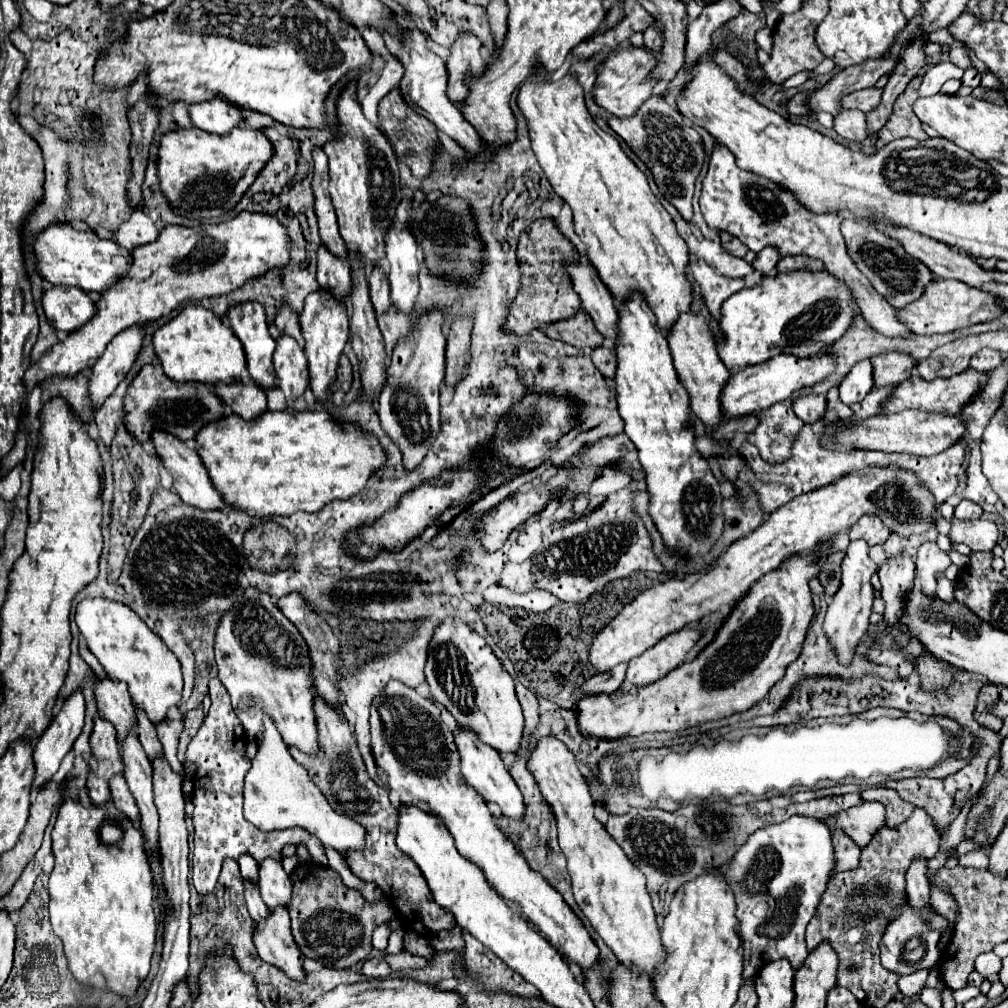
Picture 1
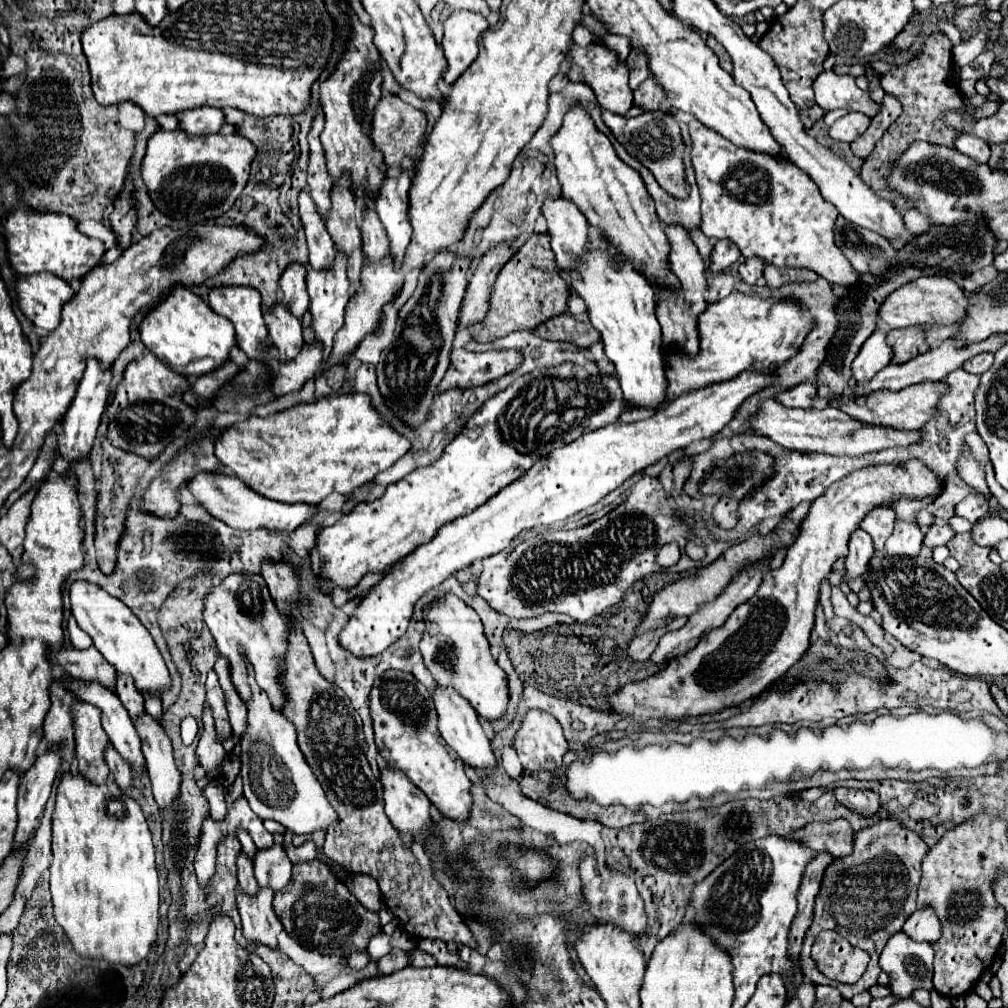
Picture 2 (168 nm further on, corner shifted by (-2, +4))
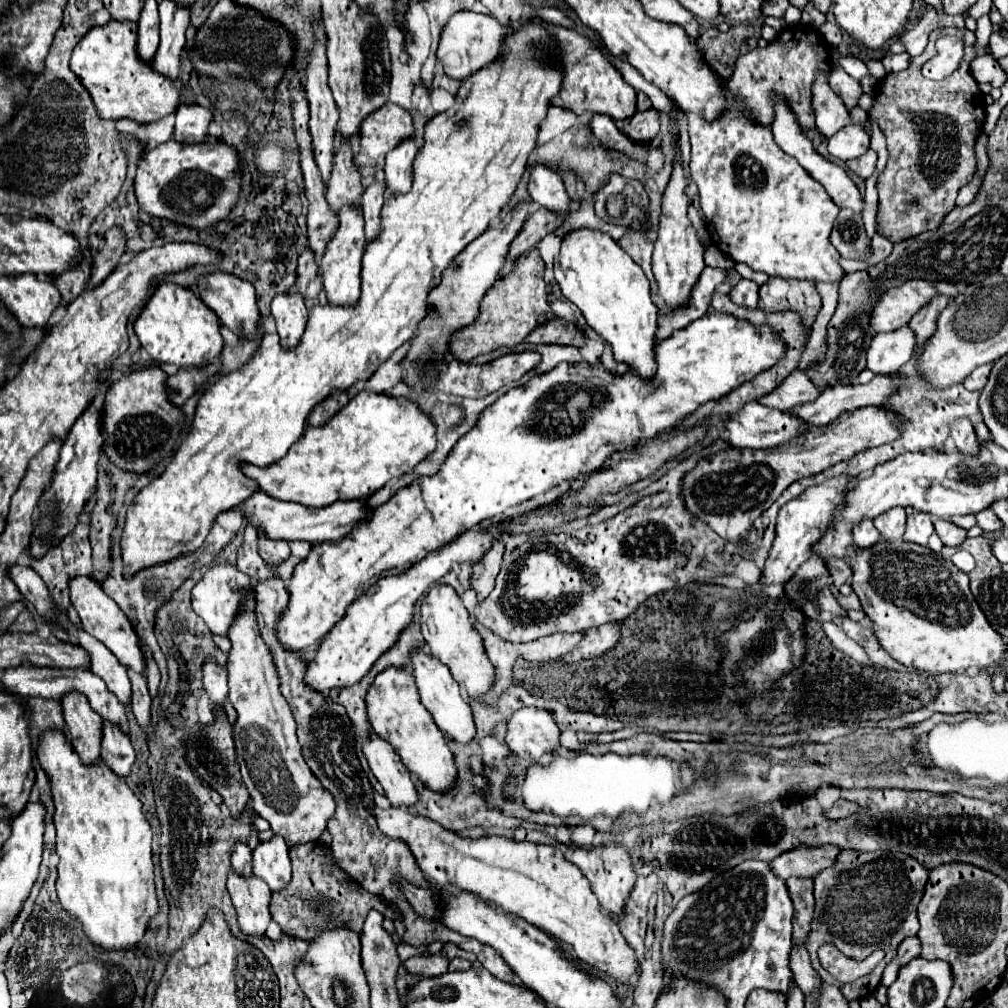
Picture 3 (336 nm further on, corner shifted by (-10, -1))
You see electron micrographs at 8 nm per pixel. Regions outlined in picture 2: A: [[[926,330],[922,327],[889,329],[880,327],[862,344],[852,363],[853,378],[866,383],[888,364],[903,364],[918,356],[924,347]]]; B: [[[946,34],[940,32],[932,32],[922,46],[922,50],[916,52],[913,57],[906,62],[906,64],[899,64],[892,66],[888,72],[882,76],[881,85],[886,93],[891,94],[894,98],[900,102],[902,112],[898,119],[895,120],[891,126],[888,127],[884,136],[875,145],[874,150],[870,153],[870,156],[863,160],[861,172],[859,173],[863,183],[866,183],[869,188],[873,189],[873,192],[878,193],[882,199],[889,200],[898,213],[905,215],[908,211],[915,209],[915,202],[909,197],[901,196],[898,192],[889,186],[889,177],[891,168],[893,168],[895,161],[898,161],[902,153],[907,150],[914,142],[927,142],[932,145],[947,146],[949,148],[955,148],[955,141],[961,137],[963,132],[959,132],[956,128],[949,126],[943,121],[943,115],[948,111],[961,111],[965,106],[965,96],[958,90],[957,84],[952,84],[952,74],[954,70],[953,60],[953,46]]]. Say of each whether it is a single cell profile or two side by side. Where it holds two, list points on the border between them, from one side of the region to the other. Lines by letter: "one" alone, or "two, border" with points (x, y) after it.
A: two, border (887, 330), (886, 342), (892, 349), (891, 362)
B: one

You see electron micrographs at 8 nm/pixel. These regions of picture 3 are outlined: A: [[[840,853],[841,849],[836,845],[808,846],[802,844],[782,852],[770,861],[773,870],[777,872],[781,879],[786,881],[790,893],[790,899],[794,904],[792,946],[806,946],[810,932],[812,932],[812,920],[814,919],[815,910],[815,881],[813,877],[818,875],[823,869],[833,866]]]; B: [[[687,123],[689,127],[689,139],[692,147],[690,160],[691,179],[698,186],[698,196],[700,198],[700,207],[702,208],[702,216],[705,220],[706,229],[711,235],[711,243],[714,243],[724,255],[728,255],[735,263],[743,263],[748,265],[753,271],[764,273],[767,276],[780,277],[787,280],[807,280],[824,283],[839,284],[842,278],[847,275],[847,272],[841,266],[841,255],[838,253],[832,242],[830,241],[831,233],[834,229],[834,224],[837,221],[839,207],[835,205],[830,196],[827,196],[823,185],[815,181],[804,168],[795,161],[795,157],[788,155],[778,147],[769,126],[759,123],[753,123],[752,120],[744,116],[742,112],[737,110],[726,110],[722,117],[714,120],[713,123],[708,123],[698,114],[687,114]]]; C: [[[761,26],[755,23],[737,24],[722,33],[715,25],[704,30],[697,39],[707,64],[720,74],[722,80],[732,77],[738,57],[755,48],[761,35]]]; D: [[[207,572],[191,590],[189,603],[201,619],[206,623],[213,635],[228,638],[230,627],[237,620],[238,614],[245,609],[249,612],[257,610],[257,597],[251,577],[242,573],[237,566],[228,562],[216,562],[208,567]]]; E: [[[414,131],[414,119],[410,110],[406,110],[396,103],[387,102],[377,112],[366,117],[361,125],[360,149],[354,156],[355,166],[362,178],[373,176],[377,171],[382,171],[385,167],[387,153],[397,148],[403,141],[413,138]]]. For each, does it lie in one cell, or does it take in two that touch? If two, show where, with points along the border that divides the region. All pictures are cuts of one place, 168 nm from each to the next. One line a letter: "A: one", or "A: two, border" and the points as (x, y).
A: two, border (812, 878), (810, 876), (789, 876), (785, 880)
B: one
C: one
D: one
E: one

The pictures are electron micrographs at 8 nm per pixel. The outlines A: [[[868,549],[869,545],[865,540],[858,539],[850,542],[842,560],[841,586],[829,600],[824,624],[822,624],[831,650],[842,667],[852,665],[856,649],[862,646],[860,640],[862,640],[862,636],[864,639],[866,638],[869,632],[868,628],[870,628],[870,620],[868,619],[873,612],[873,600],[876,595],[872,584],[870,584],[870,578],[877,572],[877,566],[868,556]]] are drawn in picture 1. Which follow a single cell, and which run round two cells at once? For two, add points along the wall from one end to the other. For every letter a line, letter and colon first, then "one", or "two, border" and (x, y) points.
A: one

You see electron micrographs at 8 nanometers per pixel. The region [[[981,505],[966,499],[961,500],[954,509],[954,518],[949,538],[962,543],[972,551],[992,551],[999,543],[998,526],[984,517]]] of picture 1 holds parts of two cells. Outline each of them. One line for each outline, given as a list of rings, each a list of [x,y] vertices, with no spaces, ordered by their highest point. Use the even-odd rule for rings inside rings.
[[[966,499],[961,500],[954,509],[954,516],[959,520],[973,520],[981,518],[984,514],[981,505],[972,503]]]
[[[984,517],[973,520],[951,520],[949,538],[955,543],[962,543],[972,551],[992,551],[999,543],[998,526]]]

